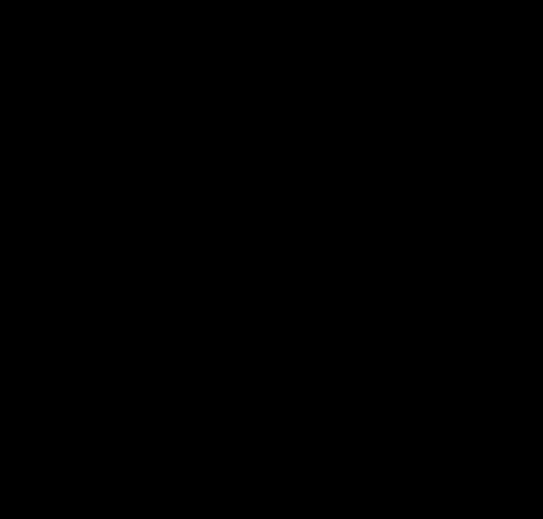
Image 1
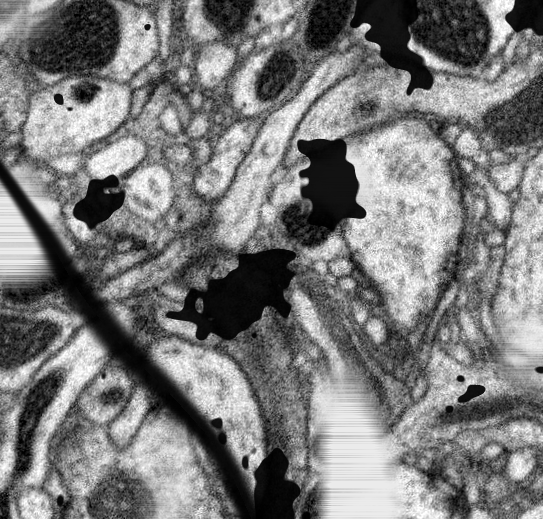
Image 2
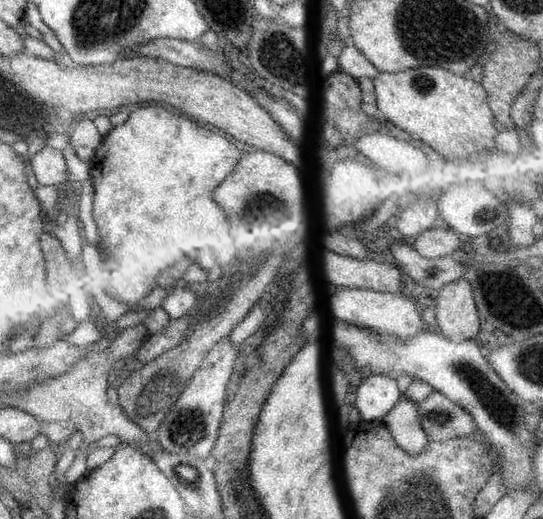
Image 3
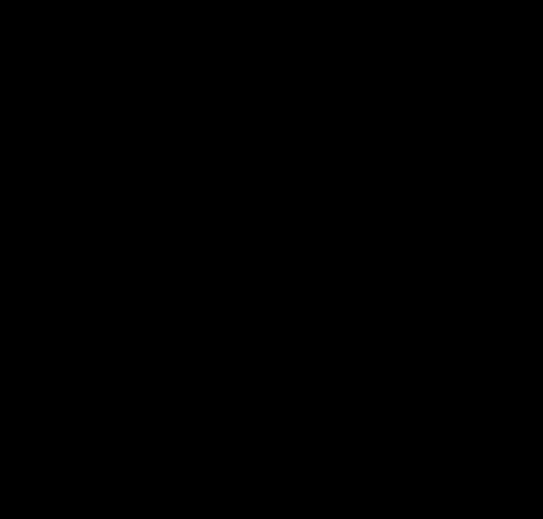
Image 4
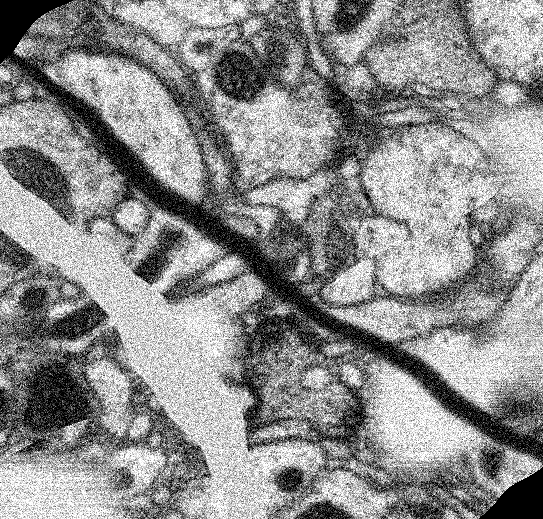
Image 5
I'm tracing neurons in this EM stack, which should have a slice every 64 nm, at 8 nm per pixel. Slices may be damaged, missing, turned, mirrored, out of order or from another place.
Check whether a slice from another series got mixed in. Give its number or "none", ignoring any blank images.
none

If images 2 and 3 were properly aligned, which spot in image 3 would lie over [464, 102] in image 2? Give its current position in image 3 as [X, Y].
[91, 94]

